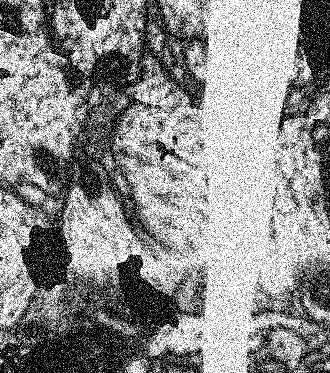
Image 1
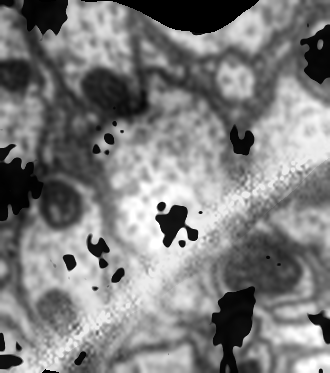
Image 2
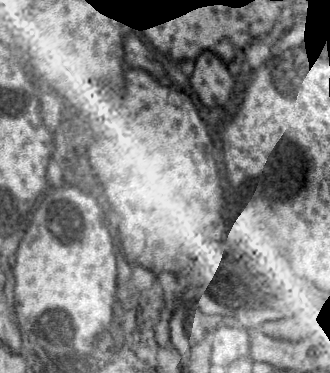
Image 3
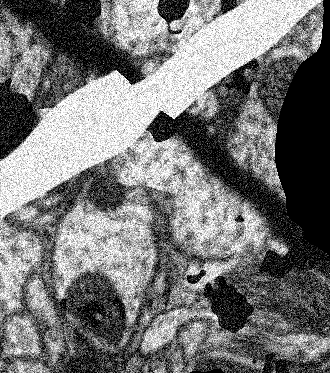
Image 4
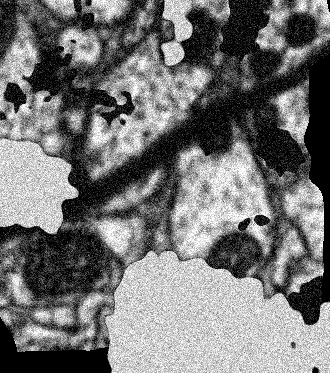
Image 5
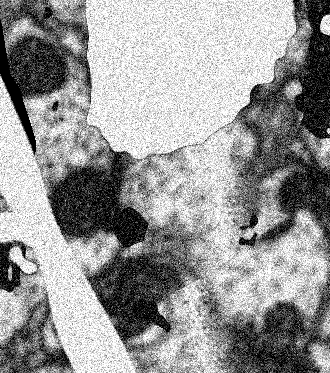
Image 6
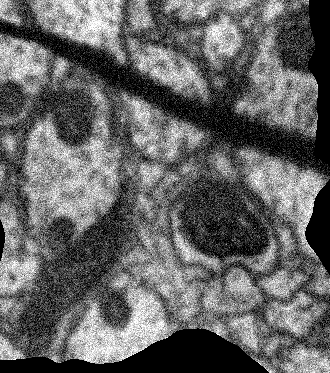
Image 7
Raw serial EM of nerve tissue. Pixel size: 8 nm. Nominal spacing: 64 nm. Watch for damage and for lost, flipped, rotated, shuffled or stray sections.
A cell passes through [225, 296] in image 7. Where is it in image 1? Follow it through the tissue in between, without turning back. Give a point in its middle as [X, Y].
[287, 347]

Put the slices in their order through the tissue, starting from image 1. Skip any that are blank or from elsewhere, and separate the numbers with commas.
1, 4, 5, 2, 3, 6, 7

